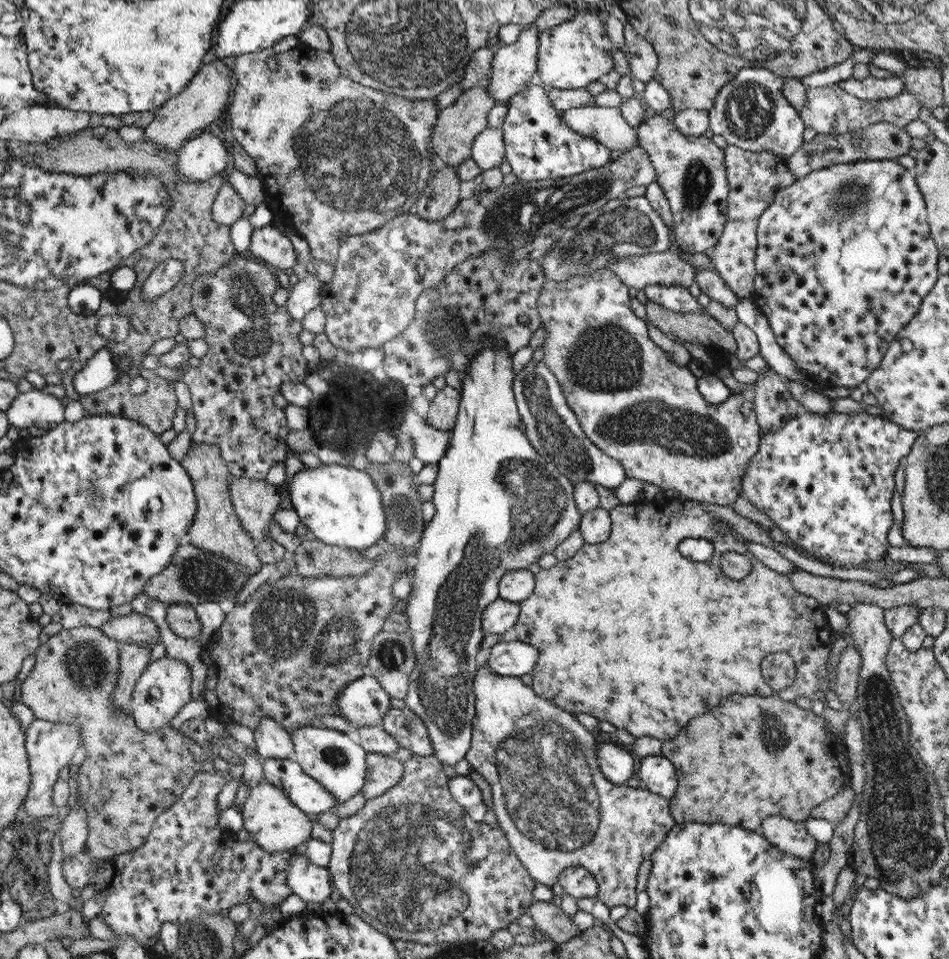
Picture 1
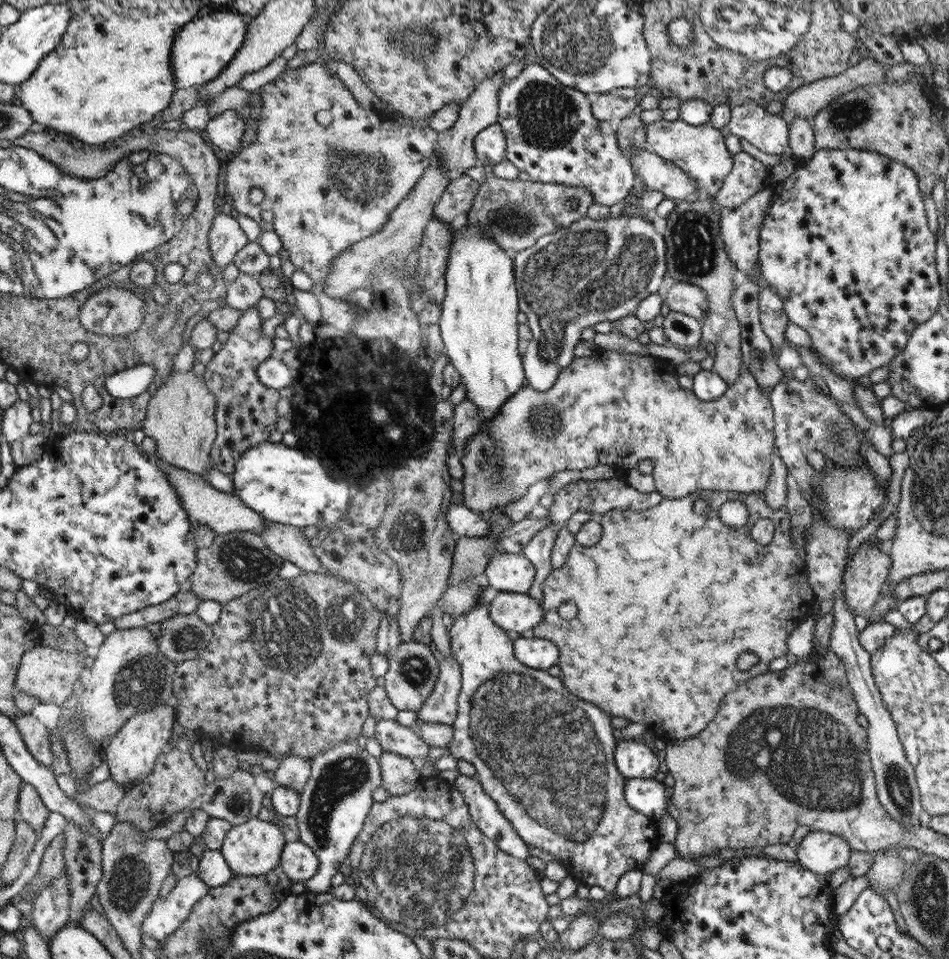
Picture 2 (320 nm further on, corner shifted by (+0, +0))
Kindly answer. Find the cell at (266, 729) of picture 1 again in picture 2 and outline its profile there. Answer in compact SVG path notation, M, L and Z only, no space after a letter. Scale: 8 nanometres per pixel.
M290 754L284 759L280 758L280 764L274 771L276 784L294 788L296 792L302 792L311 774L311 761L302 756Z

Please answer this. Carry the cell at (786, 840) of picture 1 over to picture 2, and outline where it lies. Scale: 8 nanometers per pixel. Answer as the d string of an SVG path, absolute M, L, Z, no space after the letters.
M810 831L795 847L798 862L819 875L830 874L849 864L850 843L829 832Z

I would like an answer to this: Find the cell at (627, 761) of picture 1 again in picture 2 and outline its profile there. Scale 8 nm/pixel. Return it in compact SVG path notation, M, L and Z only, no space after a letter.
M627 778L626 799L632 808L659 820L667 812L670 788L657 779Z

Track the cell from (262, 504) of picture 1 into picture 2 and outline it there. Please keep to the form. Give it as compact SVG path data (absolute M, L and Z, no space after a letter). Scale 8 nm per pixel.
M266 522L259 535L268 548L284 561L292 562L302 572L318 573L322 568L320 560L314 556L314 548L302 530L276 522Z

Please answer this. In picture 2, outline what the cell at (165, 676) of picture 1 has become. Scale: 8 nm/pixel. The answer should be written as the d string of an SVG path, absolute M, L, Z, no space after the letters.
M166 704L154 707L154 710L139 712L129 718L128 722L125 722L123 727L103 747L102 754L112 773L112 781L125 788L126 791L144 781L152 772L162 750L169 748L168 740L172 736L177 720L177 709Z

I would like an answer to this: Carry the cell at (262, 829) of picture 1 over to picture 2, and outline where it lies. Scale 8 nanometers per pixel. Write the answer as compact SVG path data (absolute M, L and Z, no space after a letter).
M256 817L244 824L231 827L219 851L235 877L262 876L268 875L270 871L280 866L286 844L282 828Z

